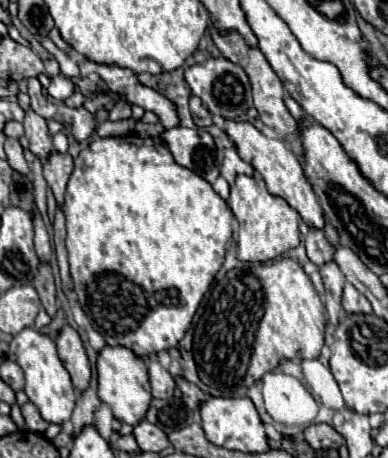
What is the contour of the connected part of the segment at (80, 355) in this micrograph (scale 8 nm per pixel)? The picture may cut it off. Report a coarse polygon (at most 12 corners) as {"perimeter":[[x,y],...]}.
{"perimeter":[[69,324],[55,336],[57,352],[73,386],[91,378],[83,342]]}

